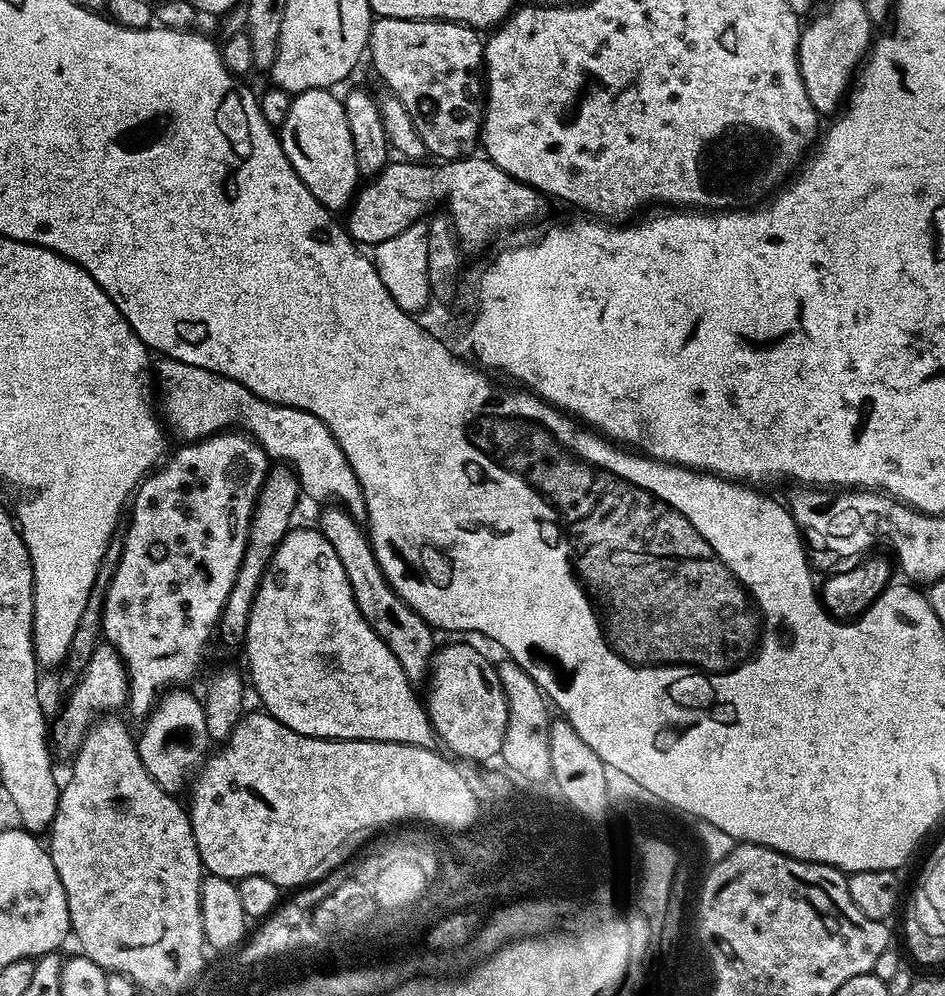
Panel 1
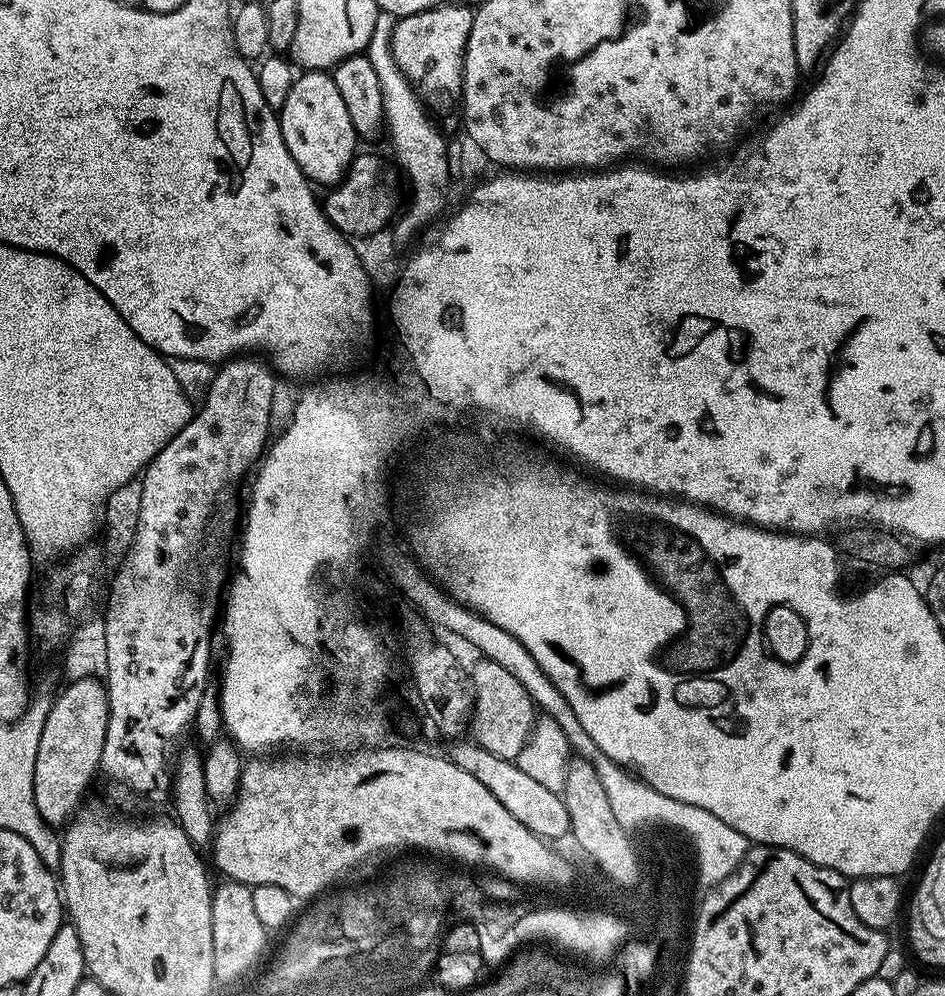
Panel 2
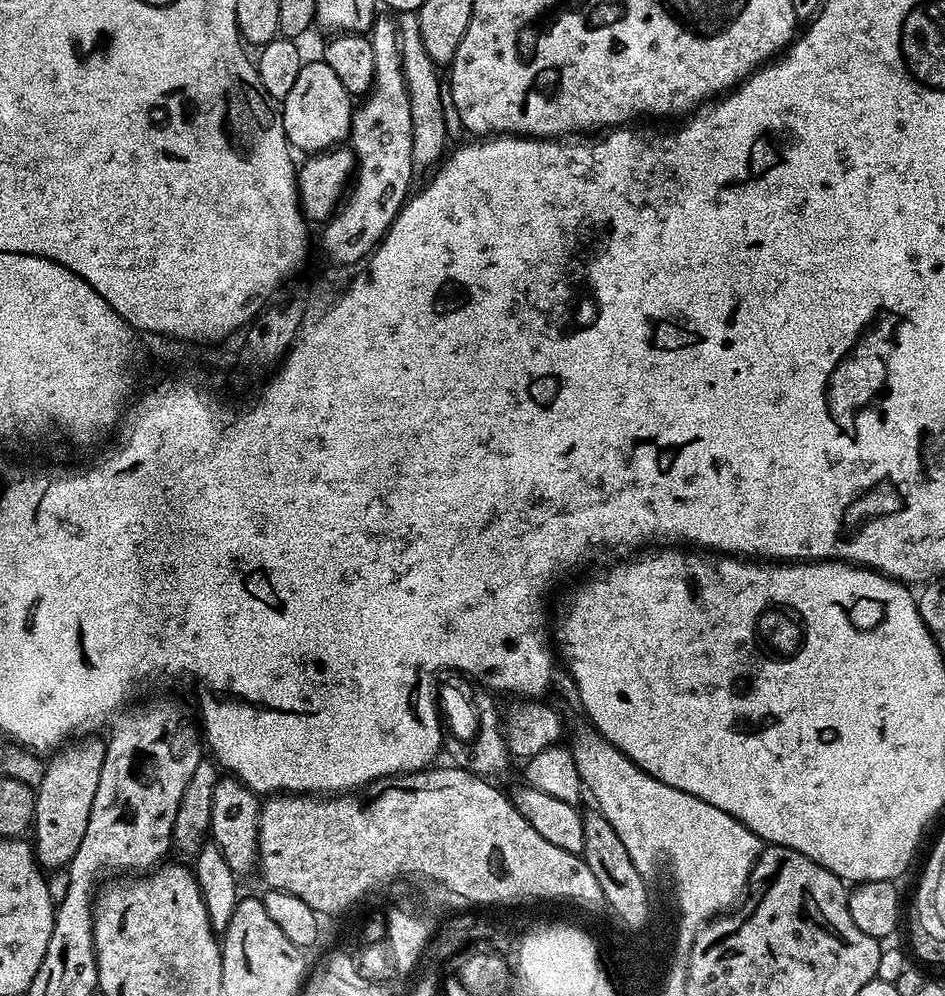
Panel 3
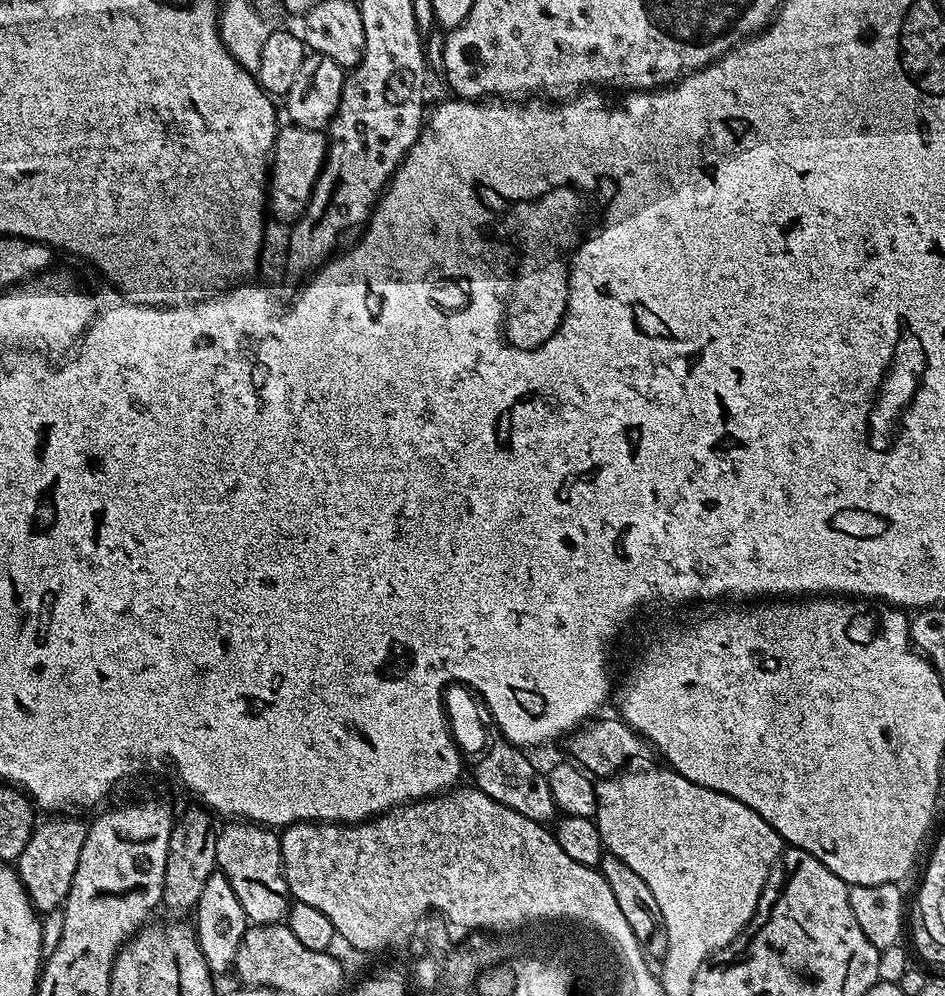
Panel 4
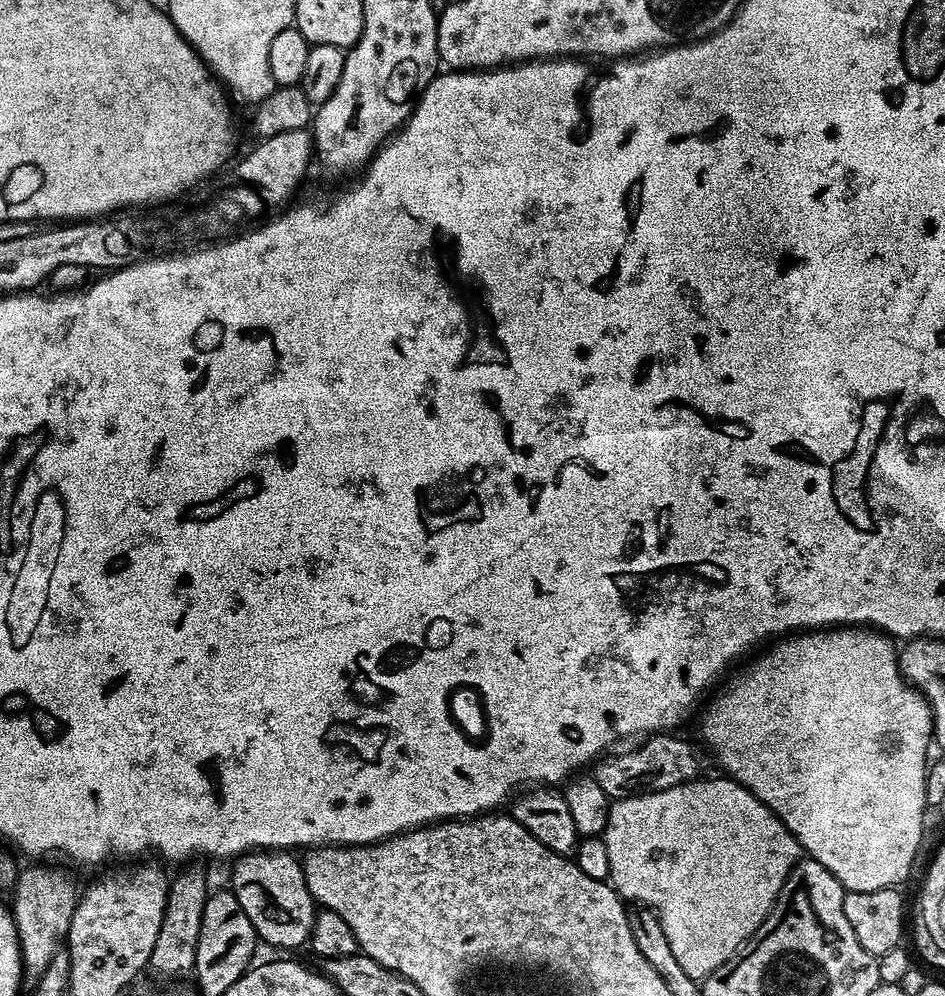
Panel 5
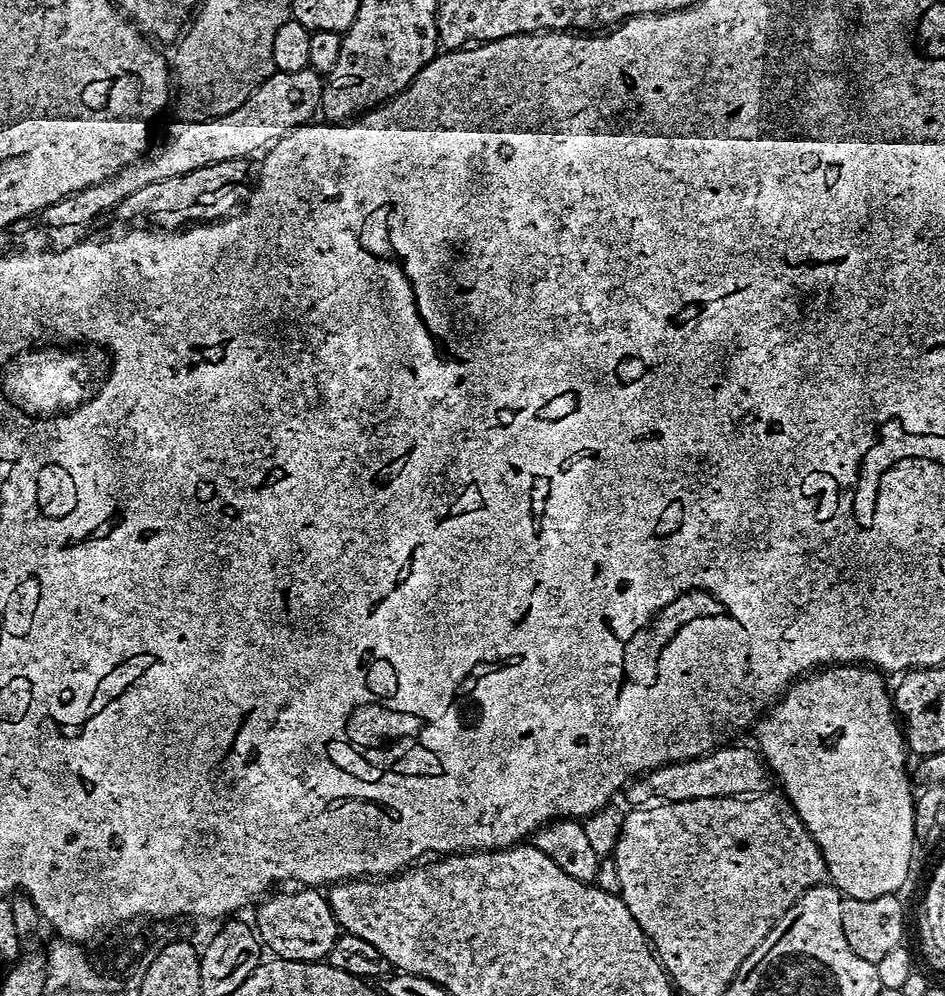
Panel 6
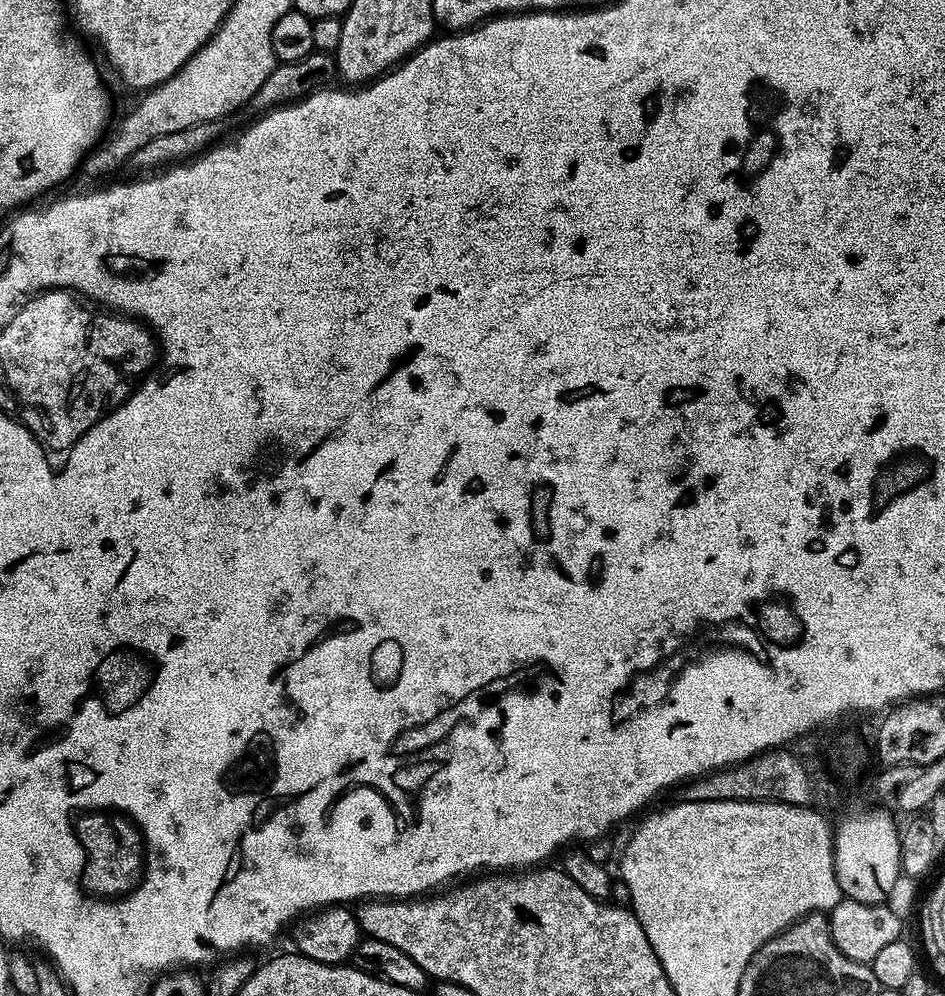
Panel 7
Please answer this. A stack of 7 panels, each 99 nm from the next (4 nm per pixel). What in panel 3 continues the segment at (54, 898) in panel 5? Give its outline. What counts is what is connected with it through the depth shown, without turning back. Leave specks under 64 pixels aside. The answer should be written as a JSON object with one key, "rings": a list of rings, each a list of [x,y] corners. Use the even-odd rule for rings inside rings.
{"rings":[[[80,738],[61,747],[49,759],[53,760],[44,764],[44,777],[35,785],[34,851],[41,869],[67,869],[74,854],[78,854],[78,846],[82,846],[86,822],[90,822],[90,806],[94,806],[94,794],[98,790],[98,777],[102,775],[104,761],[105,741],[92,739],[96,738]]]}

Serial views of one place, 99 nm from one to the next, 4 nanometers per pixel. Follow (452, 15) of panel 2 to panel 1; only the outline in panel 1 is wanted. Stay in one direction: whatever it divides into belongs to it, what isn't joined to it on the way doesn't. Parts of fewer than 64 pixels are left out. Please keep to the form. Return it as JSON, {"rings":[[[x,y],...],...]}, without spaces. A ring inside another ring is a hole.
{"rings":[[[376,18],[372,21],[372,33],[368,39],[368,52],[376,72],[388,83],[387,91],[400,100],[406,114],[413,120],[417,134],[421,136],[427,151],[440,162],[467,157],[477,147],[480,128],[474,128],[477,106],[466,100],[466,90],[482,90],[481,72],[484,62],[484,40],[475,28],[455,24],[449,20],[399,20]],[[456,108],[470,108],[470,116],[460,116]]]}

